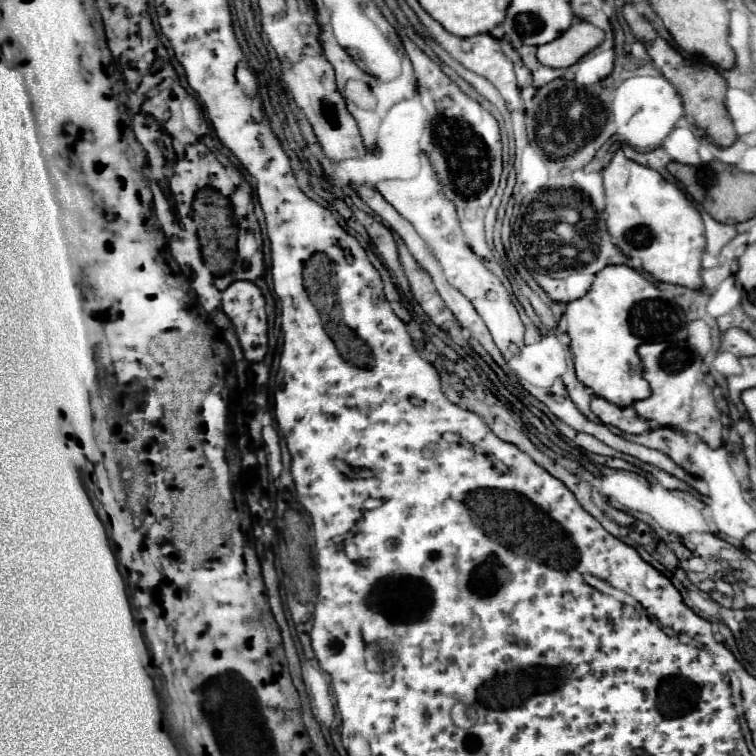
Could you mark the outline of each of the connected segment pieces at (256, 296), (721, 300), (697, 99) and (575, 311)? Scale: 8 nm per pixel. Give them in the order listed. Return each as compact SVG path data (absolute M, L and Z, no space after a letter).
M234 281L222 295L222 311L230 317L250 363L264 359L268 349L264 295L252 281Z
M728 277L728 279L724 279L724 281L718 285L718 289L710 295L706 309L708 309L708 313L710 313L712 317L720 317L720 315L730 313L738 303L740 303L740 289L736 287L734 279Z
M650 53L654 59L654 65L660 69L660 73L674 85L678 95L684 101L686 117L696 121L696 127L704 129L708 139L718 147L730 147L736 141L736 131L732 125L732 119L724 107L724 95L726 95L726 79L710 65L710 69L694 69L688 65L680 53Z
M628 265L604 267L596 275L590 291L568 303L566 321L578 379L598 397L618 407L628 407L650 395L650 385L642 379L643 370L636 347L652 341L682 341L688 335L682 311L678 321L676 309L662 301L660 289Z

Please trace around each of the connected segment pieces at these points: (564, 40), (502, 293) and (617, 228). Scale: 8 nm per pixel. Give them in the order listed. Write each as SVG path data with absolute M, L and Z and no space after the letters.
M578 21L552 43L540 45L536 57L546 67L570 67L582 55L598 47L602 41L604 41L602 29L594 27L592 23Z
M422 173L410 181L382 181L376 185L376 189L386 197L386 201L394 205L394 209L398 209L402 217L406 217L414 225L418 235L430 245L450 285L456 287L456 281L464 281L460 283L460 293L472 301L474 309L490 329L504 359L510 359L512 355L520 353L524 347L524 323L520 321L518 311L502 281L490 269L486 269L486 265L478 257L474 257L472 249L466 245L462 229L454 215L454 205L450 205L450 201L442 197L442 187L436 173Z
M622 149L614 153L610 165L604 171L604 189L606 189L606 209L604 211L608 215L606 225L608 225L608 233L616 239L618 249L630 257L640 259L642 269L650 273L656 281L676 283L688 289L698 289L702 285L700 259L702 259L702 251L706 245L706 237L704 237L702 217L690 205L686 195L674 183L666 181L658 171L630 161Z

